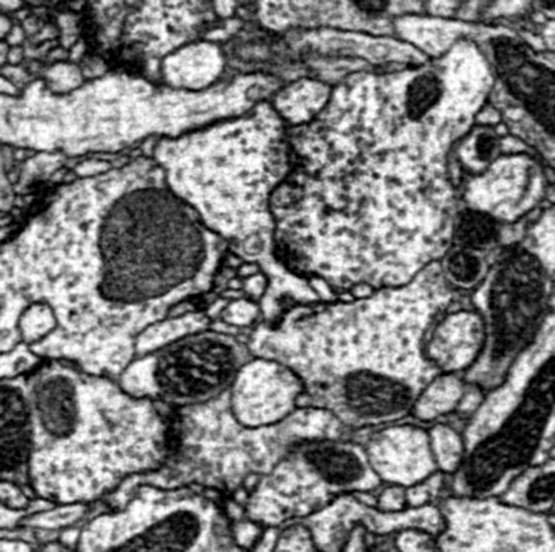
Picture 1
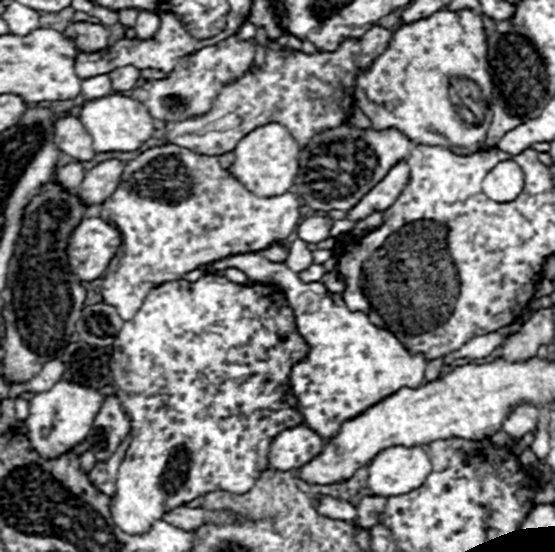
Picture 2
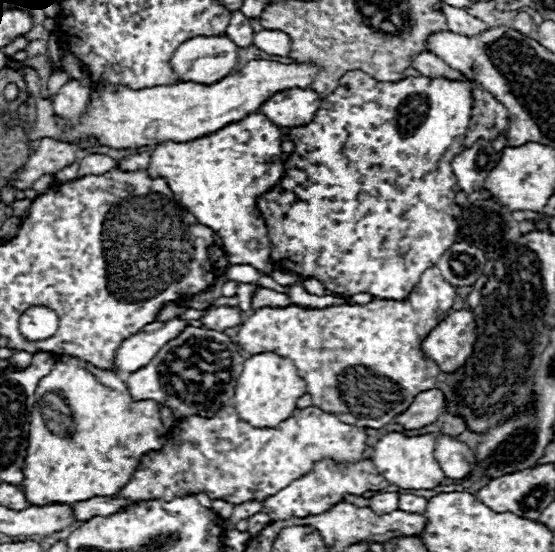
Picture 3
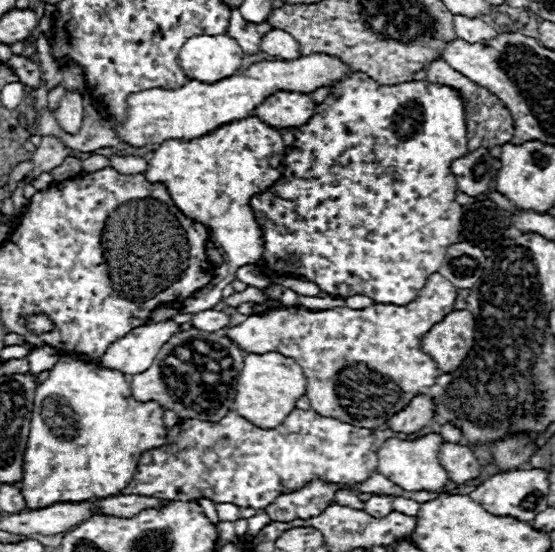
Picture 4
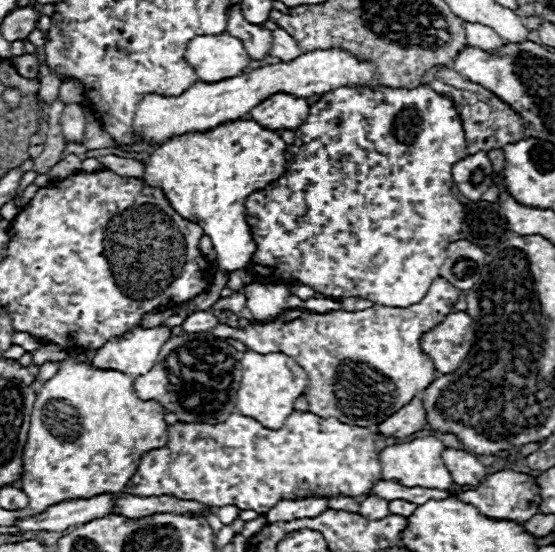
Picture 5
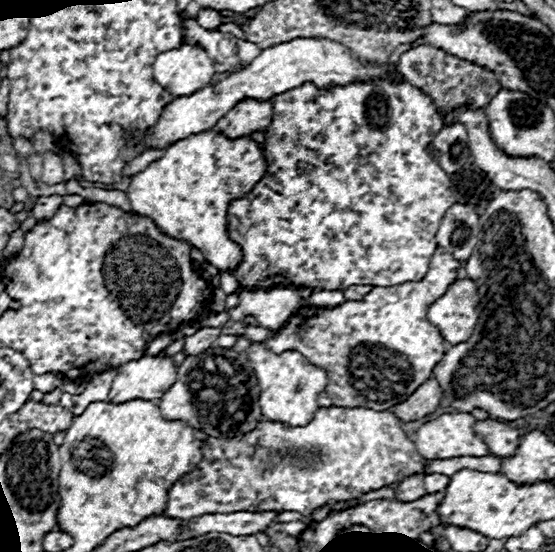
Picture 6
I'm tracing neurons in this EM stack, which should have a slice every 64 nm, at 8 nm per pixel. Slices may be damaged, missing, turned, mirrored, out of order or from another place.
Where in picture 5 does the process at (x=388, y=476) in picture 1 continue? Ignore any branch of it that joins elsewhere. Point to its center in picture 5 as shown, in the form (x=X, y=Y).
(x=419, y=464)

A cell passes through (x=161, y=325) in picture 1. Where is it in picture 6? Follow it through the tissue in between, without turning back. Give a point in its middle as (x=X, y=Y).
(x=139, y=379)

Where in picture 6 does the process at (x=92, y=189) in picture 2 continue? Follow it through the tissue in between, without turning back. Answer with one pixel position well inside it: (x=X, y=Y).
(x=428, y=397)

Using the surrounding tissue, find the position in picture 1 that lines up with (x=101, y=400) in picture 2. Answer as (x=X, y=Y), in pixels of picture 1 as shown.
(x=475, y=190)

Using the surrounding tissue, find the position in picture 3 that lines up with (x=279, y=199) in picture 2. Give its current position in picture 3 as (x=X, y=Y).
(x=261, y=351)

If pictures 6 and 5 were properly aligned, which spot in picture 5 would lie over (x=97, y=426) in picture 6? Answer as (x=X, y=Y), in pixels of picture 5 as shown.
(x=73, y=392)

